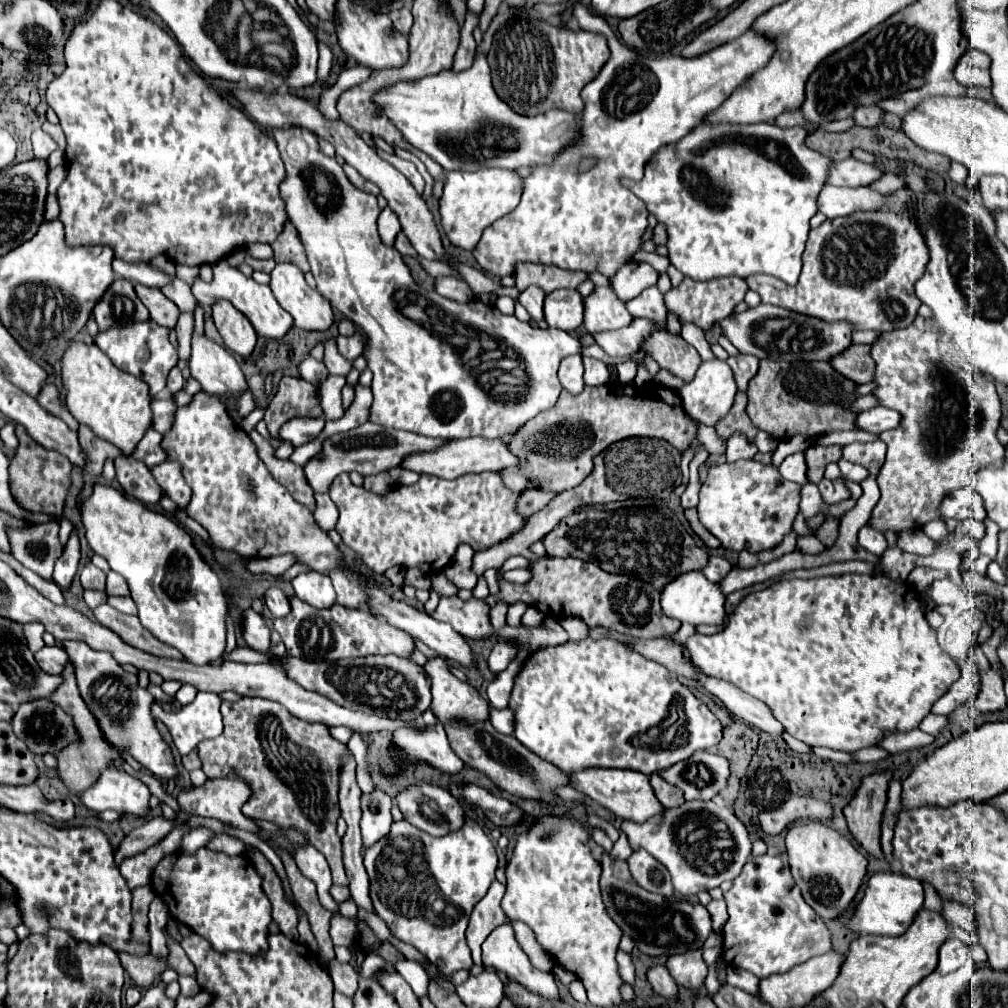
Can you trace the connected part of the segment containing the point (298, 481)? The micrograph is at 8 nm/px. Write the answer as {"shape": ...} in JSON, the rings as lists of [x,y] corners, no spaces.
{"shape":[[[256,430],[250,432],[250,438],[254,440],[256,448],[258,448],[258,454],[260,458],[264,460],[266,468],[272,472],[272,476],[284,484],[284,488],[304,506],[310,506],[314,508],[314,494],[312,494],[312,488],[308,486],[306,478],[304,478],[304,472],[302,472],[302,466],[294,464],[292,460],[280,460],[276,458],[276,450],[270,446],[270,442],[266,438],[262,438]]]}

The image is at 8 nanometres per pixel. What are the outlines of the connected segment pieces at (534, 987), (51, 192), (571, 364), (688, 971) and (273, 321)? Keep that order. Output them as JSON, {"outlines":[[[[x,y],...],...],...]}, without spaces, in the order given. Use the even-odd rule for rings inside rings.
{"outlines":[[[[510,924],[498,926],[498,930],[490,932],[490,938],[486,938],[482,944],[482,962],[494,966],[498,972],[504,972],[510,980],[518,982],[532,994],[538,994],[542,1000],[560,1000],[554,974],[542,972],[530,964],[528,956],[522,952],[514,938]]],[[[48,172],[48,196],[46,196],[46,202],[44,202],[44,220],[54,220],[58,218],[58,200],[57,189],[54,186],[54,172]]],[[[580,354],[566,356],[566,358],[560,362],[558,380],[560,380],[562,388],[568,390],[570,394],[580,394],[580,392],[582,392],[582,388],[584,388],[582,374],[584,374],[584,368],[582,368],[582,356],[580,356]]],[[[688,950],[684,954],[668,956],[666,968],[678,986],[698,992],[706,978],[706,962],[702,960],[700,950]]],[[[226,260],[216,262],[212,266],[212,270],[214,270],[214,280],[210,284],[202,282],[200,278],[196,278],[192,282],[192,294],[196,296],[198,302],[202,302],[204,306],[212,306],[220,298],[226,298],[226,300],[234,302],[234,306],[242,314],[248,316],[248,320],[256,328],[256,334],[258,336],[264,336],[264,338],[282,338],[294,326],[292,314],[288,314],[286,310],[282,310],[282,306],[278,306],[278,300],[274,298],[274,294],[272,294],[272,290],[268,286],[262,286],[262,284],[254,282],[252,278],[246,278],[240,270],[230,268],[226,264]]]]}

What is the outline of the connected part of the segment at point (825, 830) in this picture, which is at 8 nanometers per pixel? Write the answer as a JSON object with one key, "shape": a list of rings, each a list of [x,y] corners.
{"shape":[[[802,822],[788,830],[786,848],[794,880],[816,914],[822,920],[834,920],[844,914],[866,876],[866,858],[852,846],[852,842],[822,822]]]}

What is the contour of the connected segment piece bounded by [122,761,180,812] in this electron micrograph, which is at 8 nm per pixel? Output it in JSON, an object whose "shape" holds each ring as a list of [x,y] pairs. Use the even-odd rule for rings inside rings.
{"shape":[[[124,761],[124,764],[122,765],[122,769],[144,782],[148,786],[152,795],[156,796],[161,802],[170,806],[174,811],[177,812],[180,809],[177,800],[163,790],[161,780],[157,779],[150,773],[135,771],[126,761]]]}

